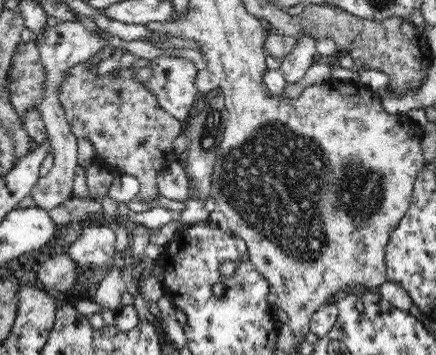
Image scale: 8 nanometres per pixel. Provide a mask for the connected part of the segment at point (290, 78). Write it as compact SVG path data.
M308 36L297 38L294 50L285 56L279 69L283 72L287 85L296 84L304 78L307 70L312 66L312 56L315 52L315 42Z

